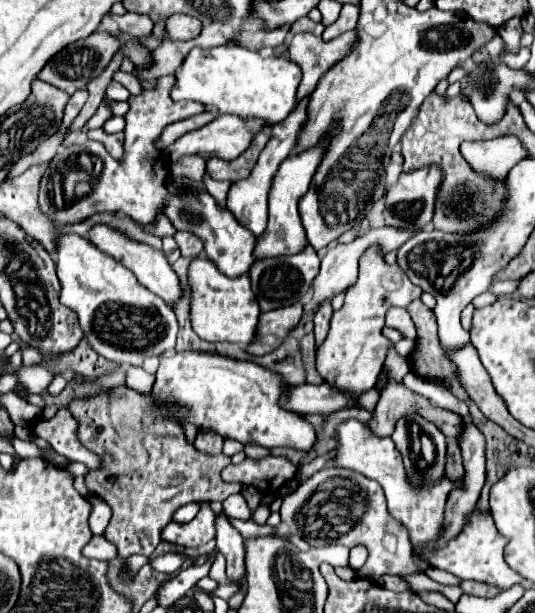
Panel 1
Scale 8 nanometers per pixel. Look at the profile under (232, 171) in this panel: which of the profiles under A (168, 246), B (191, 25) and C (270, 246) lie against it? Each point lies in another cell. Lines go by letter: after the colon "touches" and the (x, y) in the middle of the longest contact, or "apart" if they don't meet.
A: apart
B: apart
C: apart

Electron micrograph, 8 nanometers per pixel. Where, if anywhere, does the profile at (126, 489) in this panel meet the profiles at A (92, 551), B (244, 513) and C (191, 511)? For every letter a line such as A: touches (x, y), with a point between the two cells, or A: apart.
A: touches (112, 543)
B: touches (230, 495)
C: touches (176, 509)

